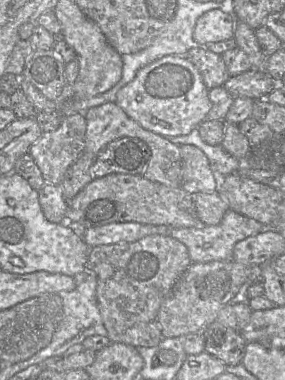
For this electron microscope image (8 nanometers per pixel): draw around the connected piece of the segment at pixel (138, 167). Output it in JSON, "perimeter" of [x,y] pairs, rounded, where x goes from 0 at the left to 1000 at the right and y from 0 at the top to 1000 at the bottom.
{"perimeter":[[[428,361],[379,376],[316,439],[323,468],[382,458],[502,461],[526,418],[519,382],[488,363]]]}

